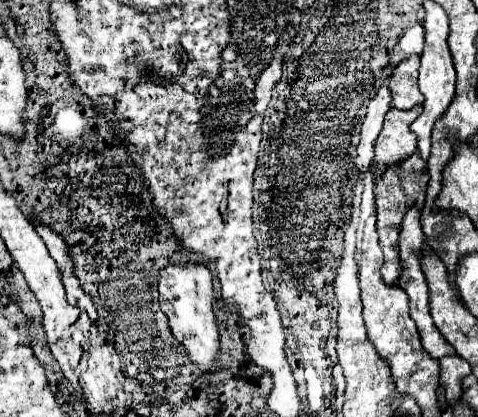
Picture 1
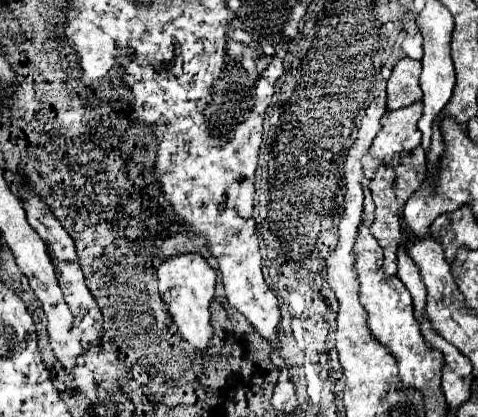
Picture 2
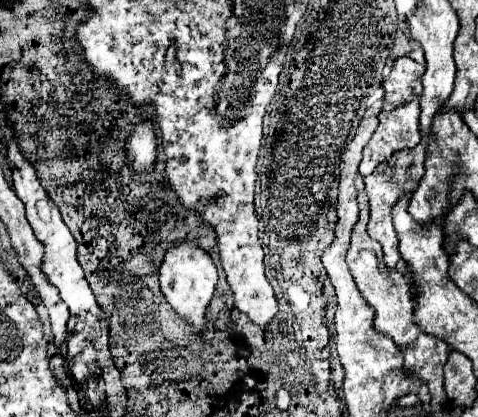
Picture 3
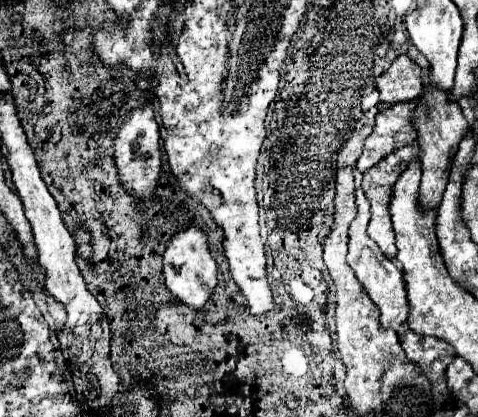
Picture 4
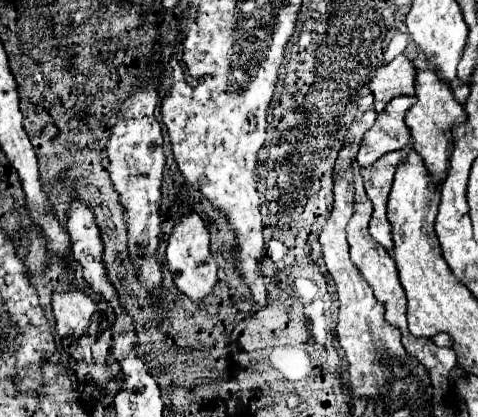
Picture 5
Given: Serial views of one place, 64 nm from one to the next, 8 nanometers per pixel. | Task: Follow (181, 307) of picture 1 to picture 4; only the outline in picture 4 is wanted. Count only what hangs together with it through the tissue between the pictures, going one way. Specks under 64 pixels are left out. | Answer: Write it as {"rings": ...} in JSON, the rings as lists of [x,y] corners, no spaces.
{"rings":[[[186,228],[174,236],[164,252],[164,278],[166,288],[174,296],[176,302],[192,308],[202,310],[208,298],[216,288],[216,262],[208,250],[206,236],[198,228]]]}

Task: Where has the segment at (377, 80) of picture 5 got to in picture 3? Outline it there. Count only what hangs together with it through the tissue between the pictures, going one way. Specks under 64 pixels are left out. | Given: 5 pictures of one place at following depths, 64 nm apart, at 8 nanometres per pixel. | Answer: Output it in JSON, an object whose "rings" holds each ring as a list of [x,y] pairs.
{"rings":[[[404,56],[394,62],[390,76],[382,82],[384,88],[384,110],[394,110],[418,98],[422,94],[420,78],[424,74],[424,64],[414,62]]]}

